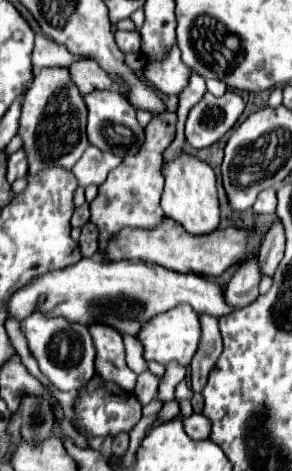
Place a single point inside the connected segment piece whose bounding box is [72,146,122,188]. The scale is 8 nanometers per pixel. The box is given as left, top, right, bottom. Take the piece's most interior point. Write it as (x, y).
(93, 168)

